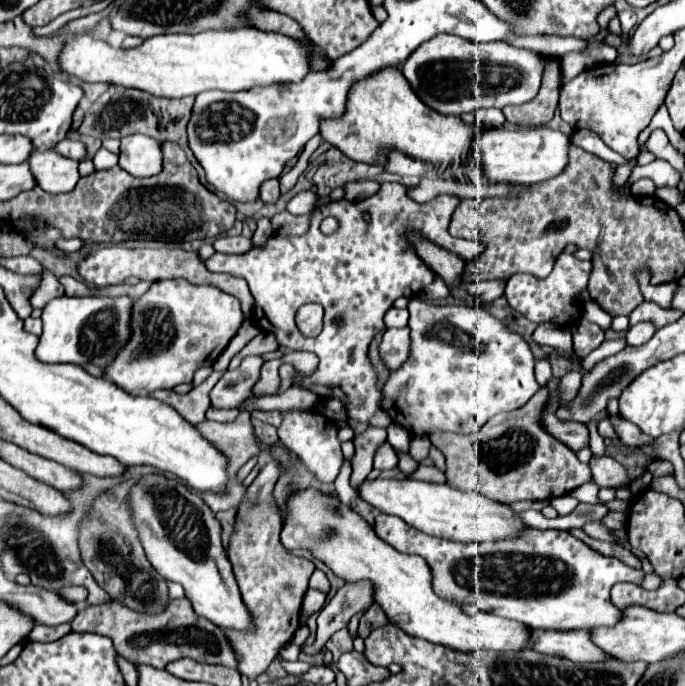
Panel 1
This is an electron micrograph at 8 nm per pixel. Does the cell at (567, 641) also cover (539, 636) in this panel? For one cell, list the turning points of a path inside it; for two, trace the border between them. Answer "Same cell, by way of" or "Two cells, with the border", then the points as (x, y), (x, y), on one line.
Same cell, by way of (553, 644)

